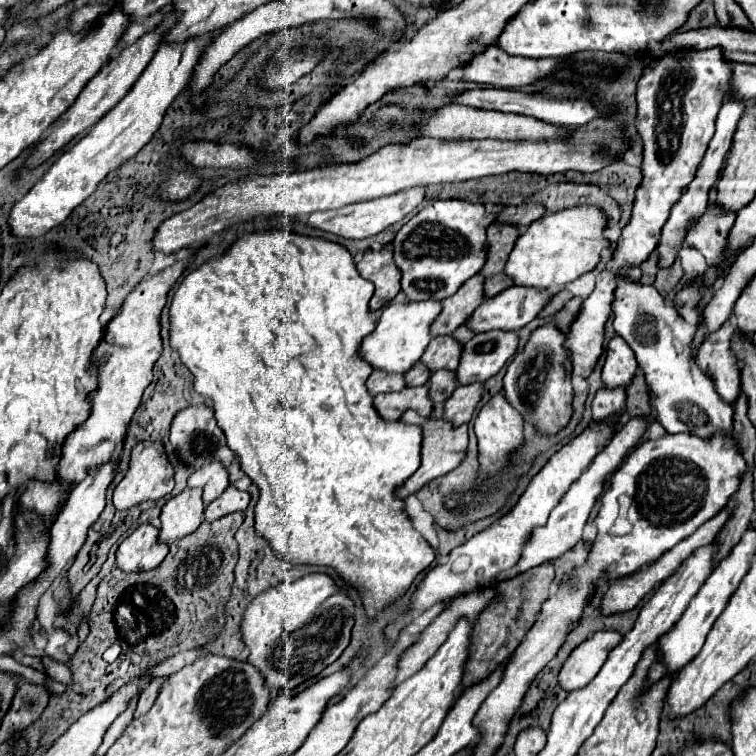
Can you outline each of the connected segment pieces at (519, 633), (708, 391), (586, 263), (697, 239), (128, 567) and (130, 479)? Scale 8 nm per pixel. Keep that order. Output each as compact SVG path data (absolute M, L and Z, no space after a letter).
M542 564L542 566L536 566L536 570L528 570L516 578L500 582L496 586L500 590L502 598L498 602L494 602L490 608L486 608L478 616L478 622L474 624L474 634L472 634L474 644L472 644L472 650L468 650L468 664L464 666L464 678L460 682L458 694L462 694L470 686L482 682L488 674L496 672L498 666L508 662L508 658L514 654L514 650L522 644L526 632L534 626L540 606L550 594L552 580L554 580L552 564Z
M628 278L618 280L612 312L618 336L632 348L638 366L644 372L654 418L668 434L690 432L708 438L714 430L732 430L732 406L716 394L714 382L696 366L692 352L696 326L688 324L654 286L638 284Z
M574 206L546 214L532 222L530 228L516 240L506 264L506 274L518 286L532 286L538 290L562 288L598 266L600 252L610 248L610 240L604 234L606 224L608 216L598 206Z
M710 204L704 216L690 224L686 242L702 252L708 266L716 266L716 262L720 262L720 254L724 254L724 246L728 246L728 230L732 230L734 220L734 212L722 214L718 206Z
M140 524L118 546L116 564L124 572L142 572L156 568L166 554L168 546L158 540L158 530L152 524Z
M140 442L132 448L130 468L124 480L114 490L114 506L118 510L128 510L146 500L160 500L174 488L174 468L168 462L164 446L160 442Z

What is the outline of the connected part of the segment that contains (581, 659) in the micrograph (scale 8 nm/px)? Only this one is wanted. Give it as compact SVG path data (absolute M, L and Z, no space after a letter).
M600 630L592 638L584 640L566 660L566 664L560 670L560 686L566 692L578 690L586 686L596 672L602 668L602 662L606 660L608 652L616 648L622 640L622 634L616 630Z

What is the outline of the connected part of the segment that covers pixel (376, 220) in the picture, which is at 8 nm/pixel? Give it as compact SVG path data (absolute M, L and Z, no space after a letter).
M410 188L410 190L398 192L398 194L390 194L390 196L384 196L384 198L366 200L366 202L354 202L354 204L348 204L348 206L342 206L342 208L336 208L336 210L312 212L310 218L306 220L306 224L310 228L316 228L316 230L322 230L322 232L330 232L330 234L342 236L346 240L362 240L362 238L380 234L388 226L400 222L422 200L424 200L424 188Z

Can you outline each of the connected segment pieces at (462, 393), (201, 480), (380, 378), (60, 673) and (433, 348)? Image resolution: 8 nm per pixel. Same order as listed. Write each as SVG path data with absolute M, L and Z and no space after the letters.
M472 382L466 386L458 386L456 392L452 394L452 398L446 400L446 414L444 418L450 420L454 426L460 426L464 422L468 422L478 406L478 402L482 400L484 394L484 384L482 382Z
M210 462L208 466L196 470L188 478L190 488L202 488L204 490L204 504L208 506L214 498L218 498L228 488L228 472L224 470L222 462Z
M374 370L366 382L368 392L372 396L380 394L380 392L394 392L394 390L402 390L406 388L404 382L404 374L388 374L384 370Z
M50 657L41 658L41 662L46 669L48 676L64 685L70 683L72 674L66 664L57 662Z
M434 336L422 356L422 362L432 370L456 370L458 362L460 362L460 350L462 344L456 342L452 336Z

